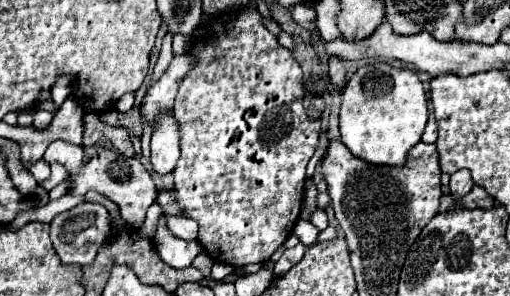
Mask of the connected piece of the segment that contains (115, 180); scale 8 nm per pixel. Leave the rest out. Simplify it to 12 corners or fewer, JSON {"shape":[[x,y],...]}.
{"shape":[[52,141],[46,163],[72,175],[70,195],[90,189],[120,207],[134,229],[158,197],[134,157],[92,157],[80,145]]}

